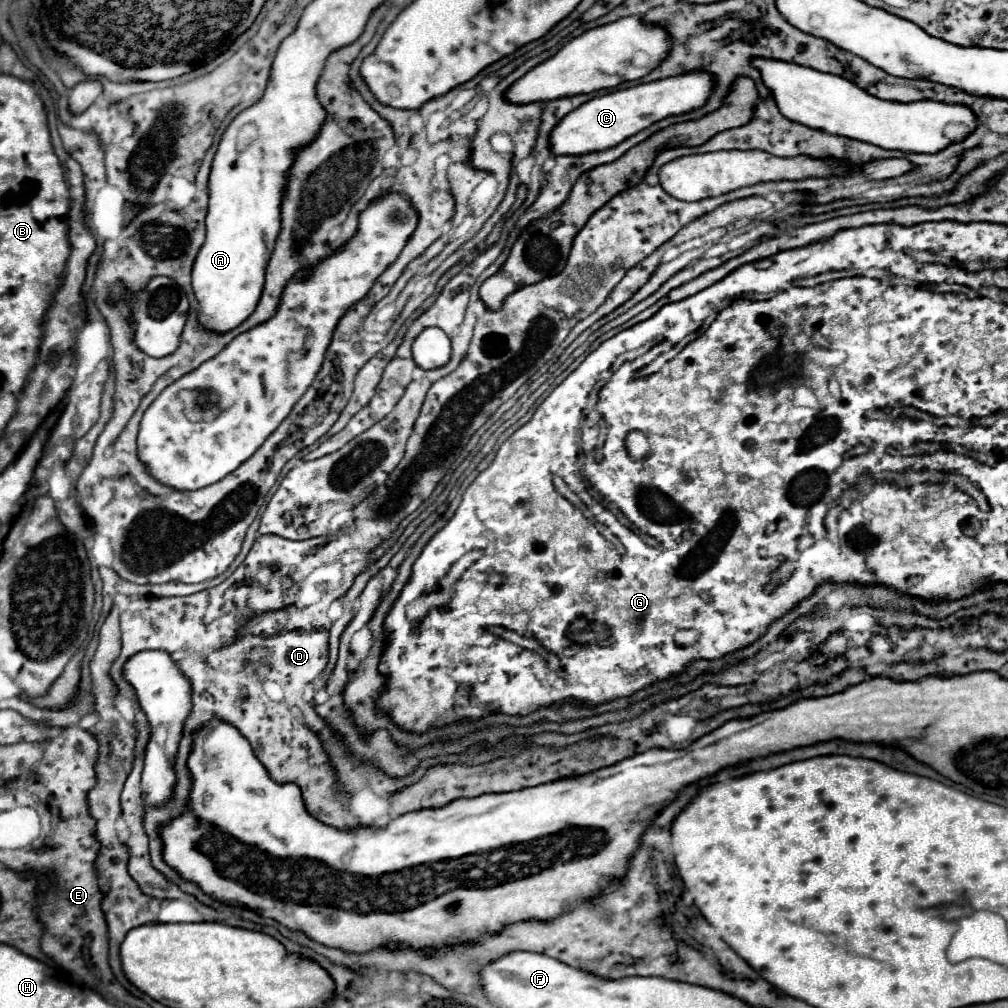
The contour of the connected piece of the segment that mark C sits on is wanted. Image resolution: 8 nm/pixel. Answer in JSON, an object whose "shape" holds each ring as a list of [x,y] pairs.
{"shape":[[[691,70],[679,76],[637,84],[625,90],[615,90],[603,96],[595,96],[569,112],[551,134],[553,154],[587,154],[617,146],[625,138],[645,130],[653,122],[667,116],[685,114],[701,108],[715,88],[715,76],[709,70]]]}

